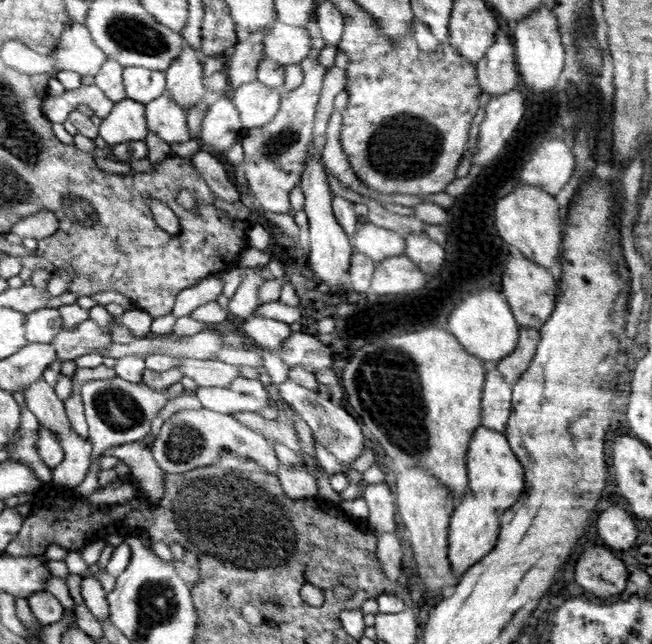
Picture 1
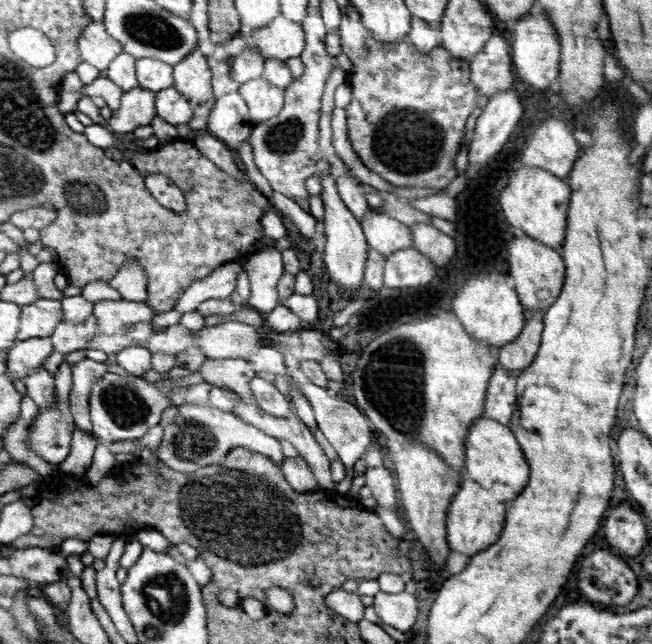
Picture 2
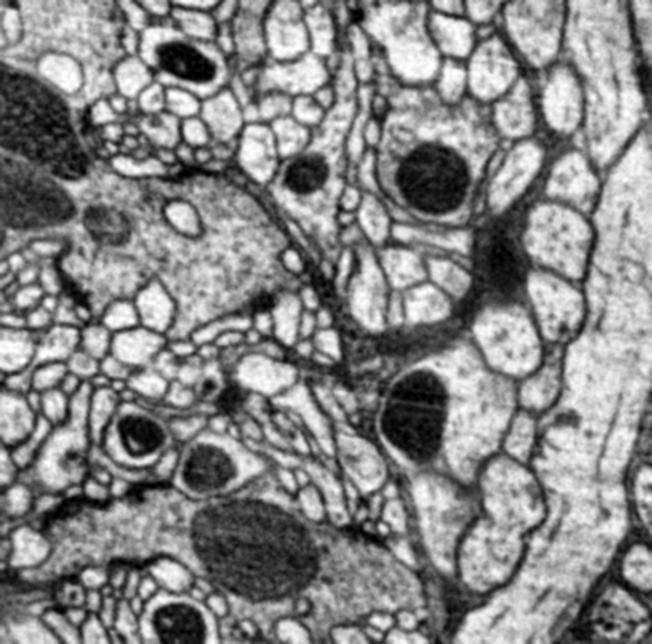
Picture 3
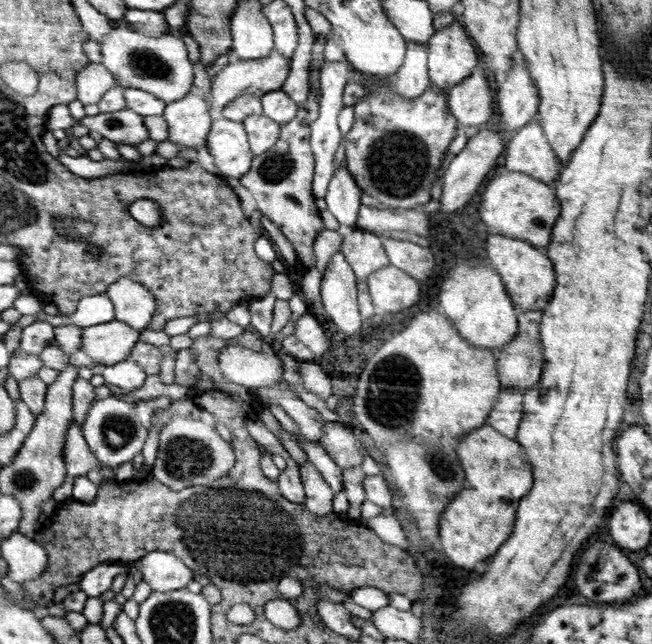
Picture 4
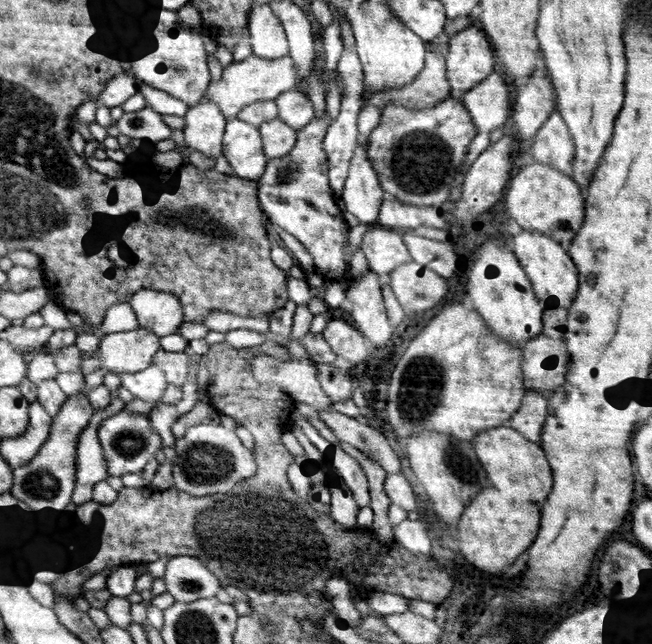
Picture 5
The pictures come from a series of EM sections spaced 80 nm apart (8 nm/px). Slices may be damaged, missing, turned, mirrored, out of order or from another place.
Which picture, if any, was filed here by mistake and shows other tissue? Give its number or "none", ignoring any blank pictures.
none

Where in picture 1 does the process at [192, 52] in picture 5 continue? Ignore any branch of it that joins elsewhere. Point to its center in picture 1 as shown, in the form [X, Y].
[120, 26]

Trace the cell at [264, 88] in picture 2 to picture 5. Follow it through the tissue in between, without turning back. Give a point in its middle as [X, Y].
[278, 137]

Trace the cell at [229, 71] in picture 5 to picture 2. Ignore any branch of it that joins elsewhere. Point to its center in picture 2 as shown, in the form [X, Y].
[282, 39]

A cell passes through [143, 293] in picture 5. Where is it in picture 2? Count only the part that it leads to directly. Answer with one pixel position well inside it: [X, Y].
[131, 282]

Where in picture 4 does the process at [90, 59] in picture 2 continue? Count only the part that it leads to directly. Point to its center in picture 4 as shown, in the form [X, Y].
[94, 80]

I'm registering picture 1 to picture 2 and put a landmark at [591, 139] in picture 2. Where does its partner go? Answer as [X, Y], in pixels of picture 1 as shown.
[589, 153]

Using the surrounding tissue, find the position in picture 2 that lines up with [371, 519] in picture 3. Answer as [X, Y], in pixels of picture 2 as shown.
[356, 483]

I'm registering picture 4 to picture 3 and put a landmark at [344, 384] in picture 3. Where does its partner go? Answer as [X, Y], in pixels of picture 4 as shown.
[318, 371]

